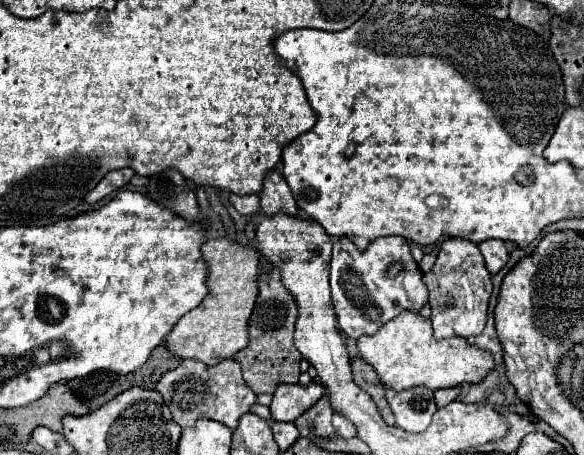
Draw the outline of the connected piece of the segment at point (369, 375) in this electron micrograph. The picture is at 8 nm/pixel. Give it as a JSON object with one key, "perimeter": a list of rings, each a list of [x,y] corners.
{"perimeter":[[[355,358],[351,360],[351,370],[353,370],[353,380],[357,382],[359,388],[363,388],[375,402],[375,406],[379,408],[379,414],[381,418],[393,426],[395,424],[395,418],[393,418],[393,412],[385,400],[385,388],[381,388],[379,380],[377,380],[377,374],[361,360],[361,358]]]}

